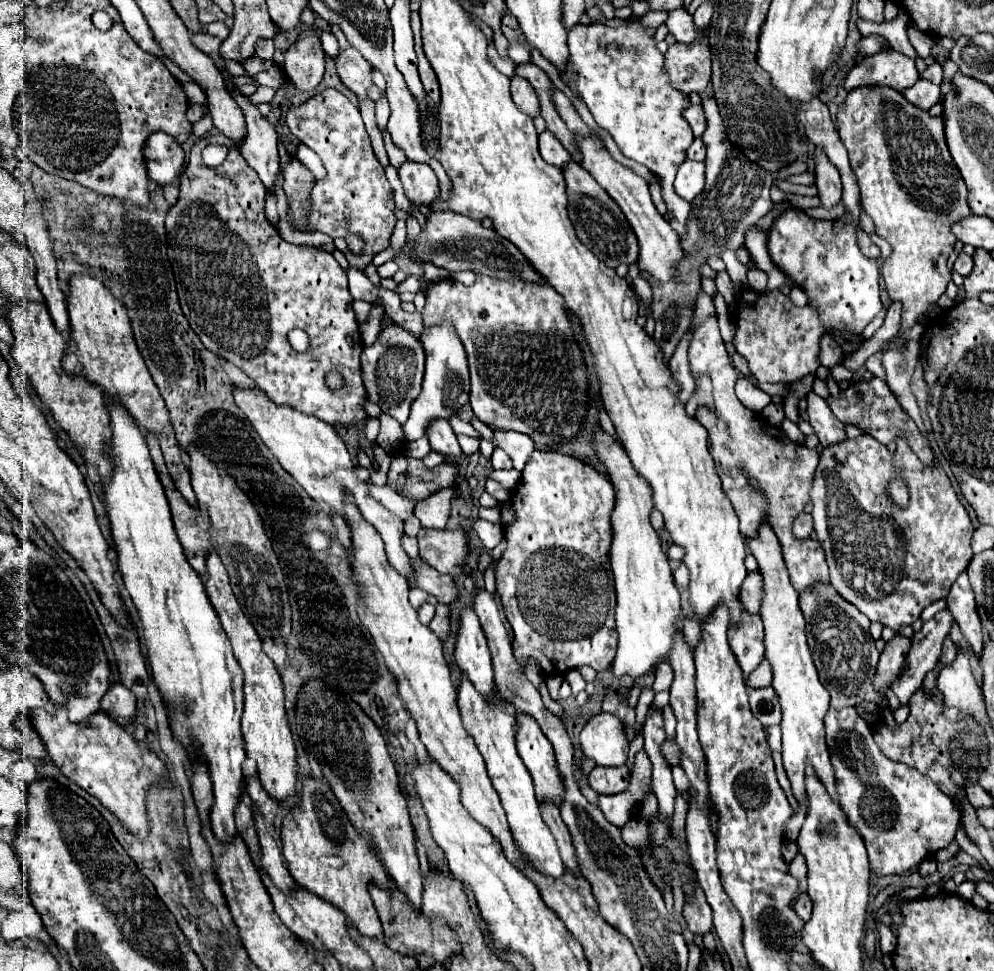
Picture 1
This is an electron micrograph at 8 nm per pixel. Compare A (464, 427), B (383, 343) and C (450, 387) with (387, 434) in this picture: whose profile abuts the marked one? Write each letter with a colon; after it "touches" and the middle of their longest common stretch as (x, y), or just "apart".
A: apart
B: touches (393, 417)
C: touches (404, 433)

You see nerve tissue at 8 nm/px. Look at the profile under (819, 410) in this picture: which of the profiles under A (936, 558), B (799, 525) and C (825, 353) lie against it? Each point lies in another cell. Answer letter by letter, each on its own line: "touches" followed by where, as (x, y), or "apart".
A: touches (836, 443)
B: apart
C: apart

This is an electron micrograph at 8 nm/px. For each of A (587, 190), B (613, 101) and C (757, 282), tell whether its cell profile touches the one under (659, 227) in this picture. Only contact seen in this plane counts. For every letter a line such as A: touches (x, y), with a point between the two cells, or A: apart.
A: touches (618, 205)
B: touches (673, 228)
C: apart

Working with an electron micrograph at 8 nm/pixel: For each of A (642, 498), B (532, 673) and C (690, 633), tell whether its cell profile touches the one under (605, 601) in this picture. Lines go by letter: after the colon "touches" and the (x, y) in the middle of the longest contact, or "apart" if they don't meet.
A: touches (611, 569)
B: touches (535, 662)
C: apart

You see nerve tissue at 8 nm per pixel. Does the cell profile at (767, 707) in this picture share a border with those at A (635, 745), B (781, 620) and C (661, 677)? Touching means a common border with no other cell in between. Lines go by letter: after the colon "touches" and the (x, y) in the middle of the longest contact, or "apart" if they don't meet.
A: apart
B: touches (778, 702)
C: apart

